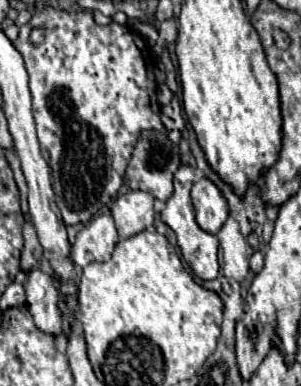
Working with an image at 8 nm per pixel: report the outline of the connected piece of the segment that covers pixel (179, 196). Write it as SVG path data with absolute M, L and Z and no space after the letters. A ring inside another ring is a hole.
M182 165L178 169L178 173L174 175L174 195L166 201L166 207L164 211L160 213L164 223L176 233L178 237L178 245L182 249L182 257L184 261L190 265L190 269L196 273L196 277L200 277L202 281L212 281L220 275L220 265L218 265L218 239L216 235L212 233L206 233L198 227L198 223L194 221L194 207L192 207L192 199L190 199L190 189L192 189L192 183L196 179L196 173L192 167L188 165Z

